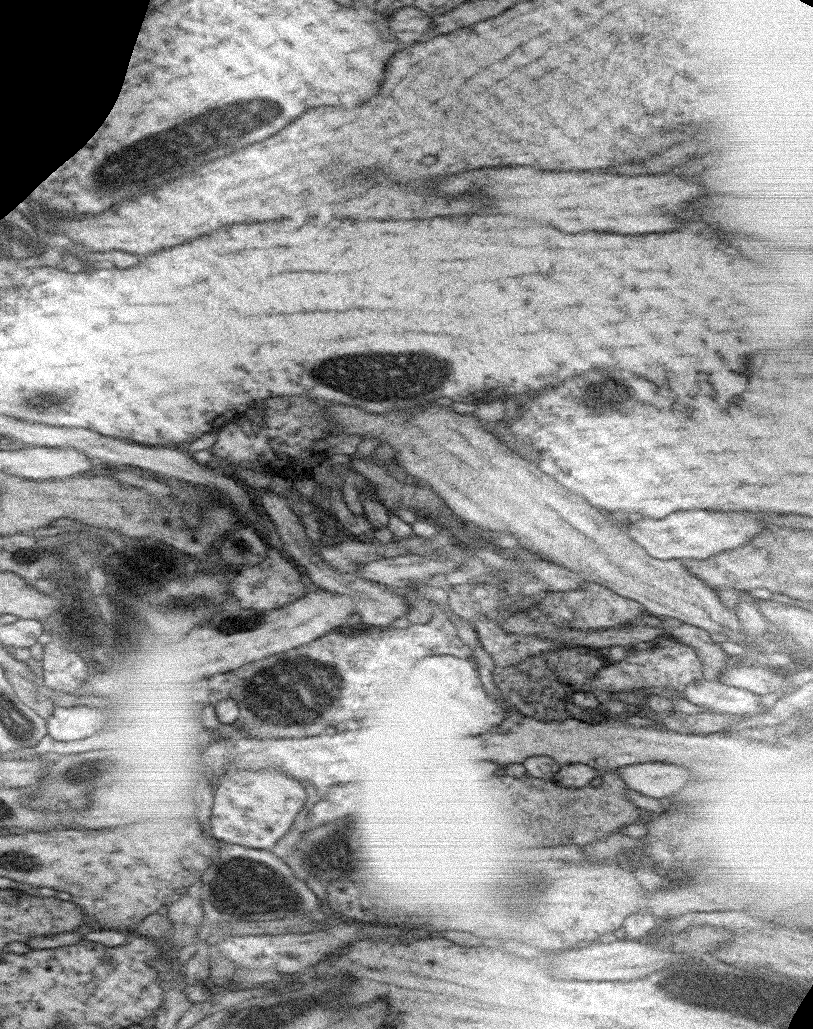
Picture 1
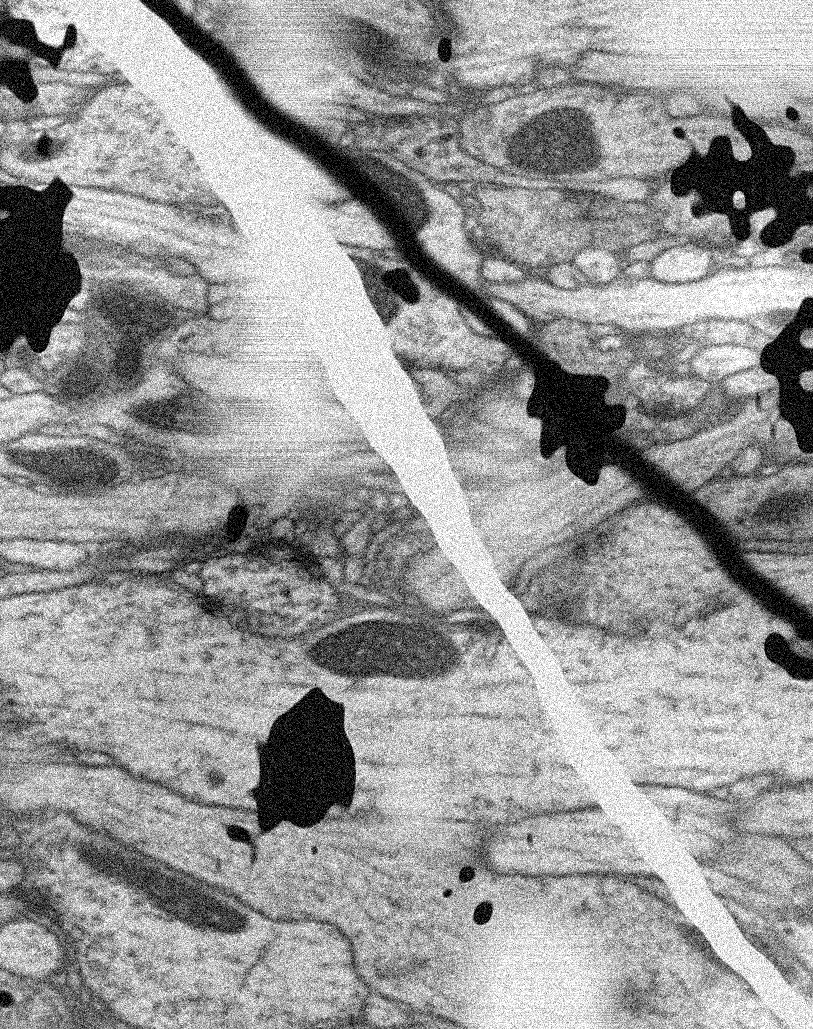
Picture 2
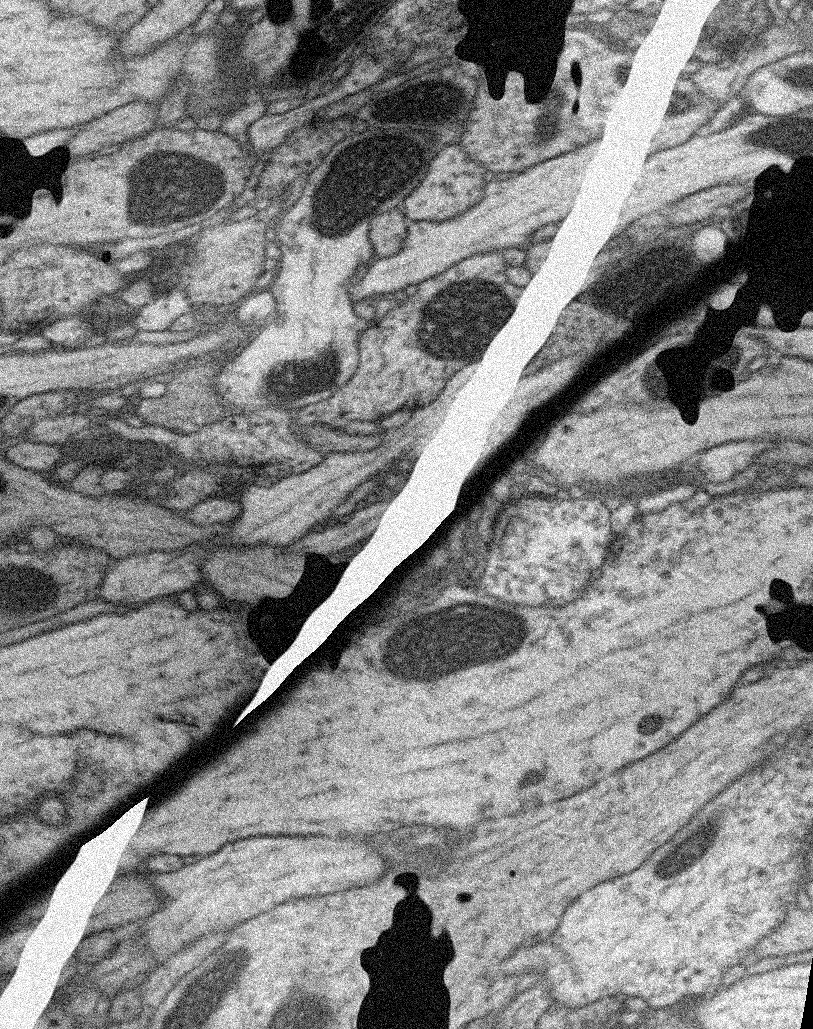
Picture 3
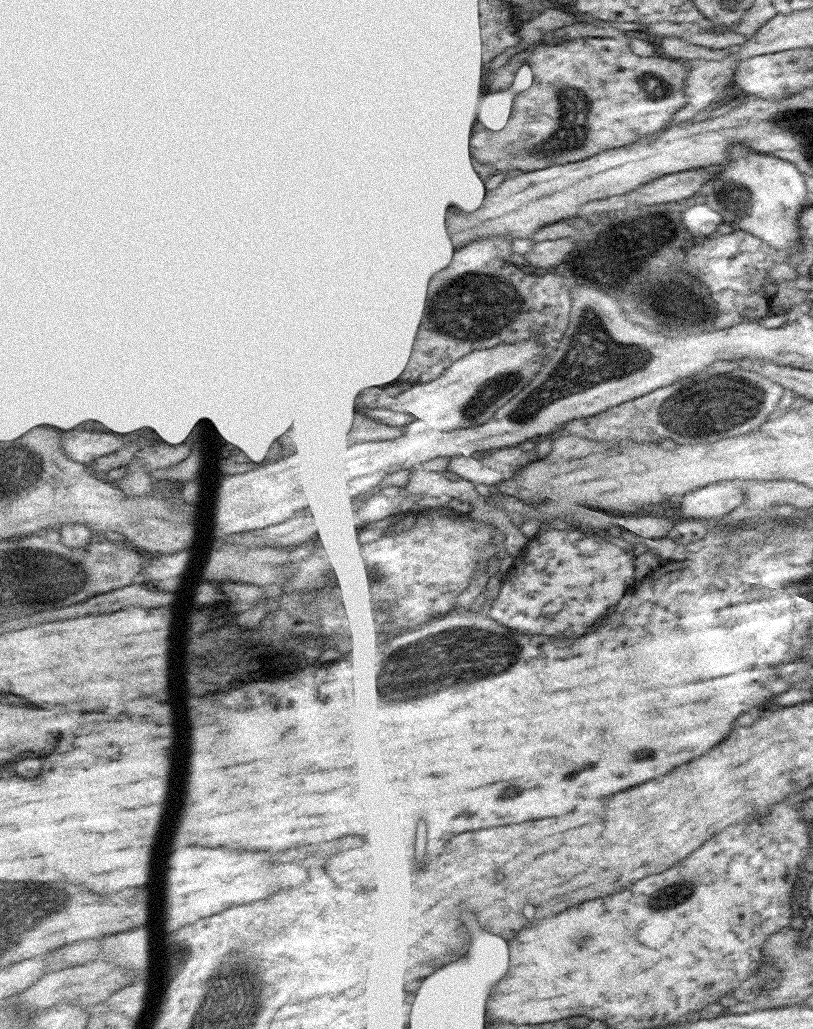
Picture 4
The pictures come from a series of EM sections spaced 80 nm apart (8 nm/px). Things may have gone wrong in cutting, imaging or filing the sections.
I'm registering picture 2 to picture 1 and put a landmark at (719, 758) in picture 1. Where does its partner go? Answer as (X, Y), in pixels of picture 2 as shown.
(738, 292)

